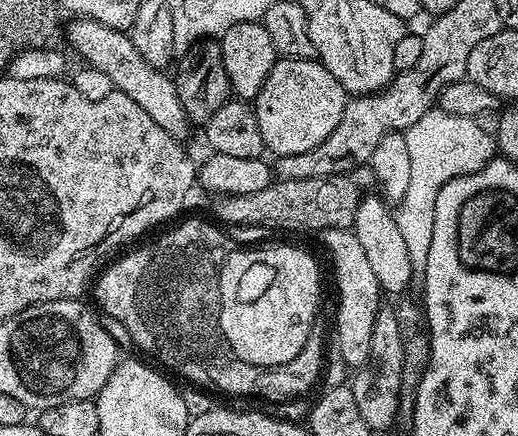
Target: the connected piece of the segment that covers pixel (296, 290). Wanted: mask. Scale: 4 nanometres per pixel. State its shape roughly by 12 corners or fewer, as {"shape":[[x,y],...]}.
{"shape":[[245,247],[224,269],[240,357],[290,363],[317,324],[304,249]]}

